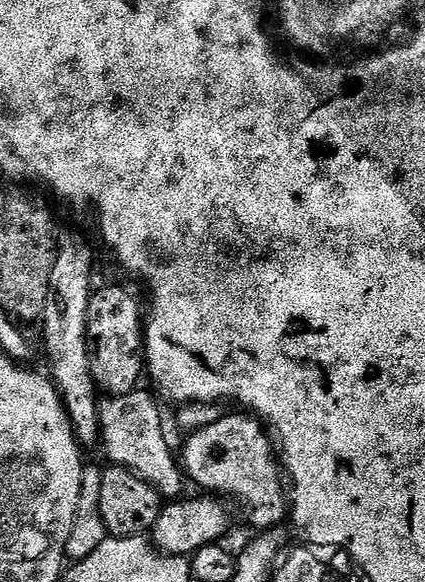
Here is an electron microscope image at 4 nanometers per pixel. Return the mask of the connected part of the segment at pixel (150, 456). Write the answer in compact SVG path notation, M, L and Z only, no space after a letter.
M134 391L120 397L107 397L99 406L101 449L107 452L112 466L127 469L151 485L163 499L184 496L185 474L180 462L171 454L167 437L163 434L163 417L159 405L147 393Z

